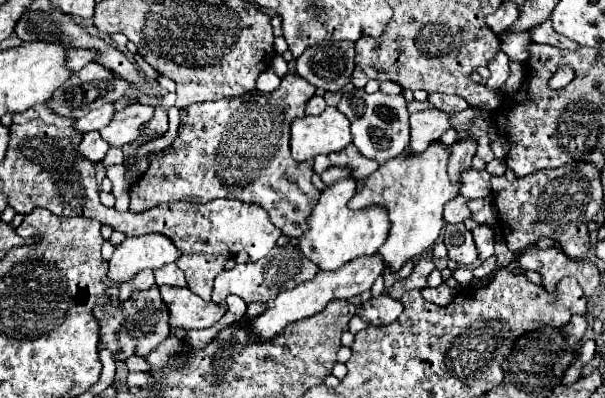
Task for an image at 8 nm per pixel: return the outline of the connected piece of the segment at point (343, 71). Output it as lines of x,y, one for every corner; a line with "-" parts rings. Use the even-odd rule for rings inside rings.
323,41
295,59
295,69
317,89
341,91
355,69
355,43

